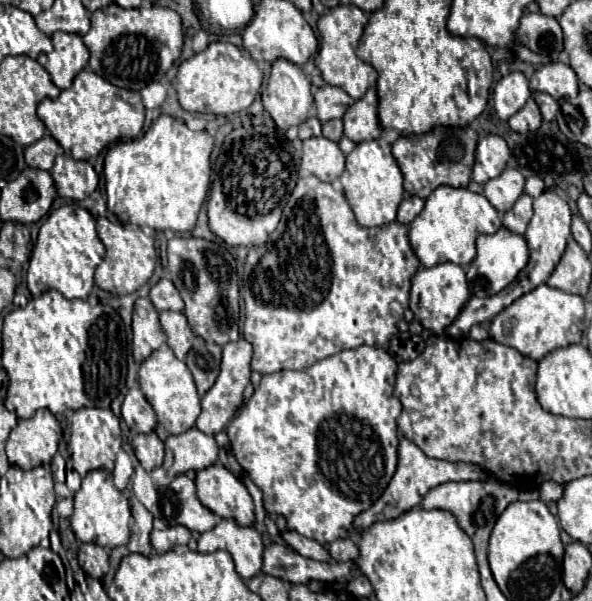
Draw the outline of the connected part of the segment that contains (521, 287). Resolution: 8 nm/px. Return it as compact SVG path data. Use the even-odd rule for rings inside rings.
M544 190L538 198L534 198L534 216L528 224L528 230L524 234L526 242L528 242L528 248L530 248L530 262L528 266L518 274L518 278L514 280L514 284L508 288L508 296L510 300L516 300L520 298L522 294L534 290L536 286L544 284L548 280L548 276L552 274L552 270L556 268L556 264L560 262L564 250L566 250L566 244L570 240L570 220L572 220L572 214L570 214L570 206L566 200L562 200L556 192L552 190Z

